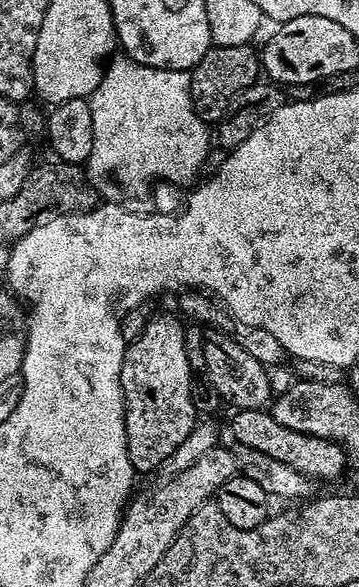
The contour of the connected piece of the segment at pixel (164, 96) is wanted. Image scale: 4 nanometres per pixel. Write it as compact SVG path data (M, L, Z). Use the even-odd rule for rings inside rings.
M124 53L119 54L119 59L111 58L105 64L100 85L89 95L90 108L92 109L92 153L88 160L88 175L91 180L98 181L101 175L115 175L130 191L142 191L149 183L157 179L167 179L170 183L186 183L189 179L199 178L198 170L206 163L206 154L210 151L210 139L212 143L212 131L197 113L194 112L192 97L190 96L190 71L173 71L172 69L156 69L148 65L140 65L132 61Z

